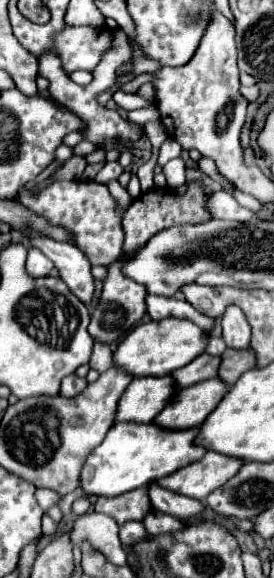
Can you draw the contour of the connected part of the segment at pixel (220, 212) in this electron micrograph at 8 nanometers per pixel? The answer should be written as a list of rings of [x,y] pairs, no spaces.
[[[215,191],[209,197],[209,211],[213,215],[213,219],[225,219],[225,221],[251,221],[253,219],[253,211],[241,207],[233,195],[221,191]]]

